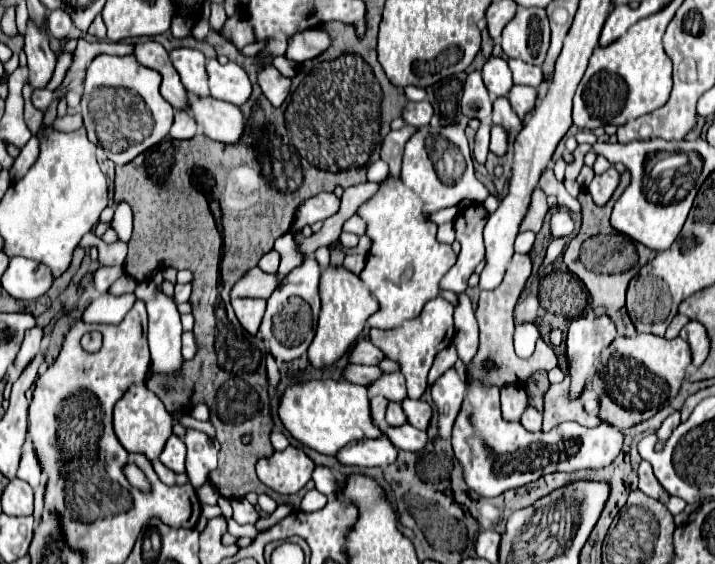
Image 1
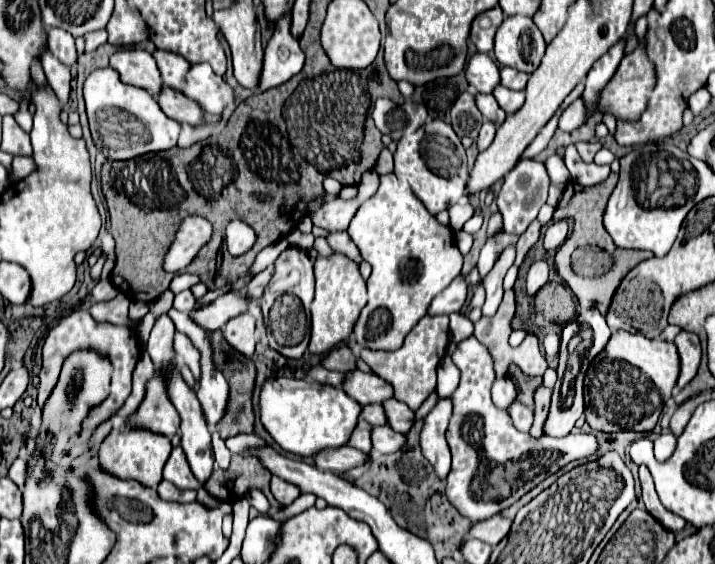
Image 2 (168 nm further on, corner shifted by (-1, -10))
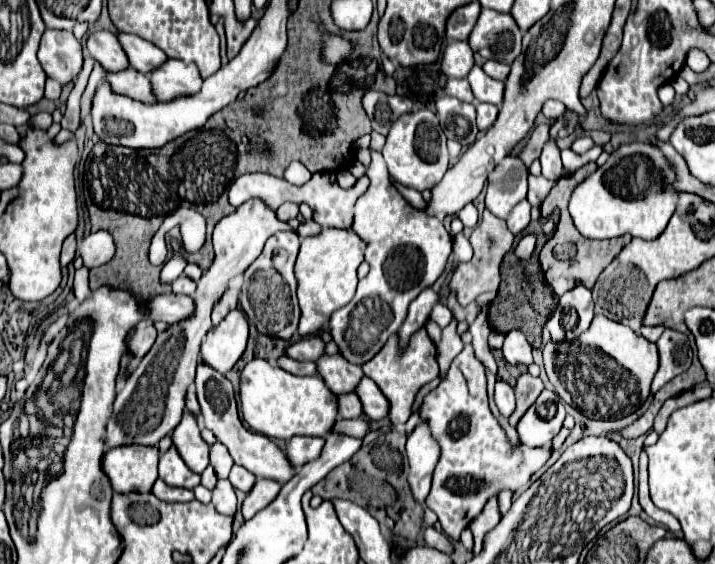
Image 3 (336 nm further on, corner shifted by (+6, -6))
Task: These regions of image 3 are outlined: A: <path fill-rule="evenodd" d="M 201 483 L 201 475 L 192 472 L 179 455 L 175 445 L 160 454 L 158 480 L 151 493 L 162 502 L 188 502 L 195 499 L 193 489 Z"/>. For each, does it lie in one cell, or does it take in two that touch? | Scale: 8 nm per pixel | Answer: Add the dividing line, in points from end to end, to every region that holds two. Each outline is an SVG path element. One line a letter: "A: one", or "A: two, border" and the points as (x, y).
A: two, border (158, 478), (160, 477), (171, 485), (187, 487), (192, 490)

